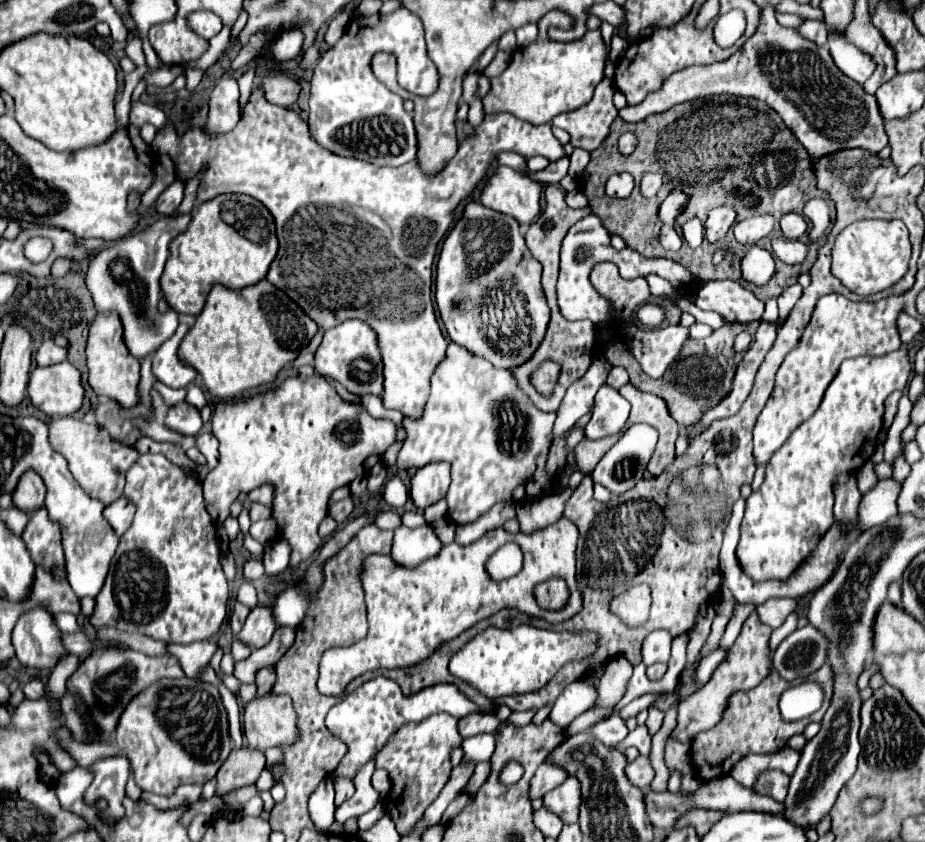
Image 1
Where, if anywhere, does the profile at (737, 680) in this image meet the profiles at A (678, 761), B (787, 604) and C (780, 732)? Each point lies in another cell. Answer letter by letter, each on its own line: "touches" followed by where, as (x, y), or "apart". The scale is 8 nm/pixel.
A: touches (679, 741)
B: touches (763, 621)
C: touches (749, 689)

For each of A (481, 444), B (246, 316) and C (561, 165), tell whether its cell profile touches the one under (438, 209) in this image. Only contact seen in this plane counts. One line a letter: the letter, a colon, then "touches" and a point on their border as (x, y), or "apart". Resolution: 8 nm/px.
A: touches (429, 385)
B: touches (292, 301)
C: touches (558, 158)

